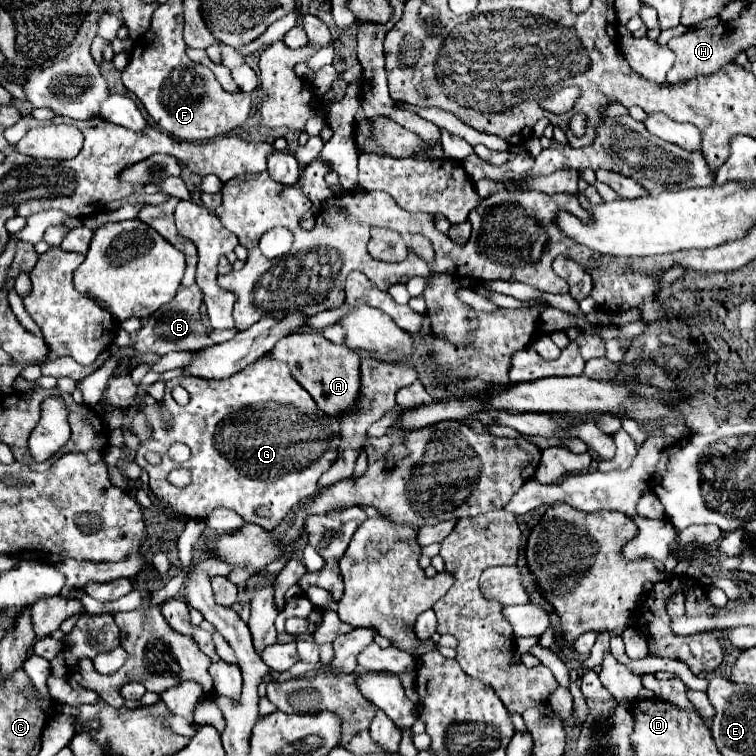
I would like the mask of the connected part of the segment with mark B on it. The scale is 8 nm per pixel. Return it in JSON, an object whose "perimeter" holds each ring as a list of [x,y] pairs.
{"perimeter":[[[198,285],[178,287],[176,297],[162,305],[158,311],[154,311],[150,317],[142,321],[142,329],[136,335],[136,351],[138,353],[156,353],[156,355],[166,355],[170,351],[198,351],[198,347],[208,347],[214,345],[208,335],[204,333],[204,325],[200,323],[200,301],[202,301],[202,291]]]}

